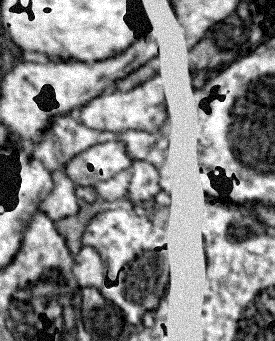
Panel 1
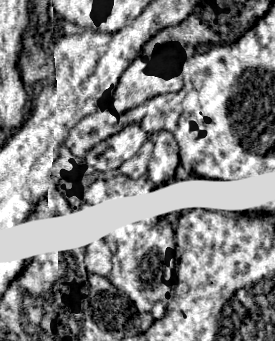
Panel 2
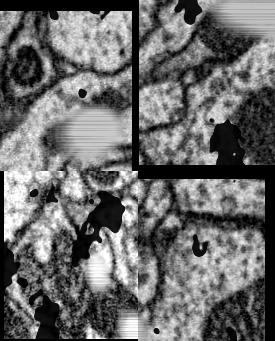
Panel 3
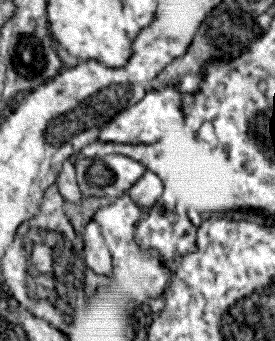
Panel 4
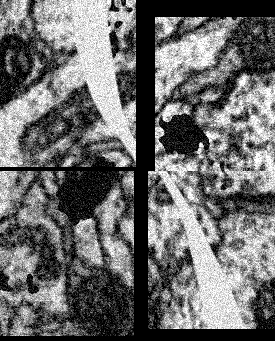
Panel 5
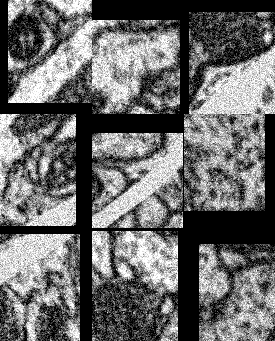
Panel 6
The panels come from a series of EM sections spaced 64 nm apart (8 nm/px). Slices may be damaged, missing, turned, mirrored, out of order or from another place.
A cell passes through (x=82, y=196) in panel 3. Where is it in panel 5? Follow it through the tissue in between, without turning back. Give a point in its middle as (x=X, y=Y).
(x=46, y=175)

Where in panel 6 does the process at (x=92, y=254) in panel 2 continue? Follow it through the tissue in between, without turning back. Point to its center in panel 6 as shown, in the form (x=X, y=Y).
(x=96, y=241)

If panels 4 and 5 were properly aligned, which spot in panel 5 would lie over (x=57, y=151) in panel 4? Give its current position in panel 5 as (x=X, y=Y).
(x=39, y=155)

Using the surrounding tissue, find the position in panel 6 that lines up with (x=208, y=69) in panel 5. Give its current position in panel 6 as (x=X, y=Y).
(x=170, y=72)

